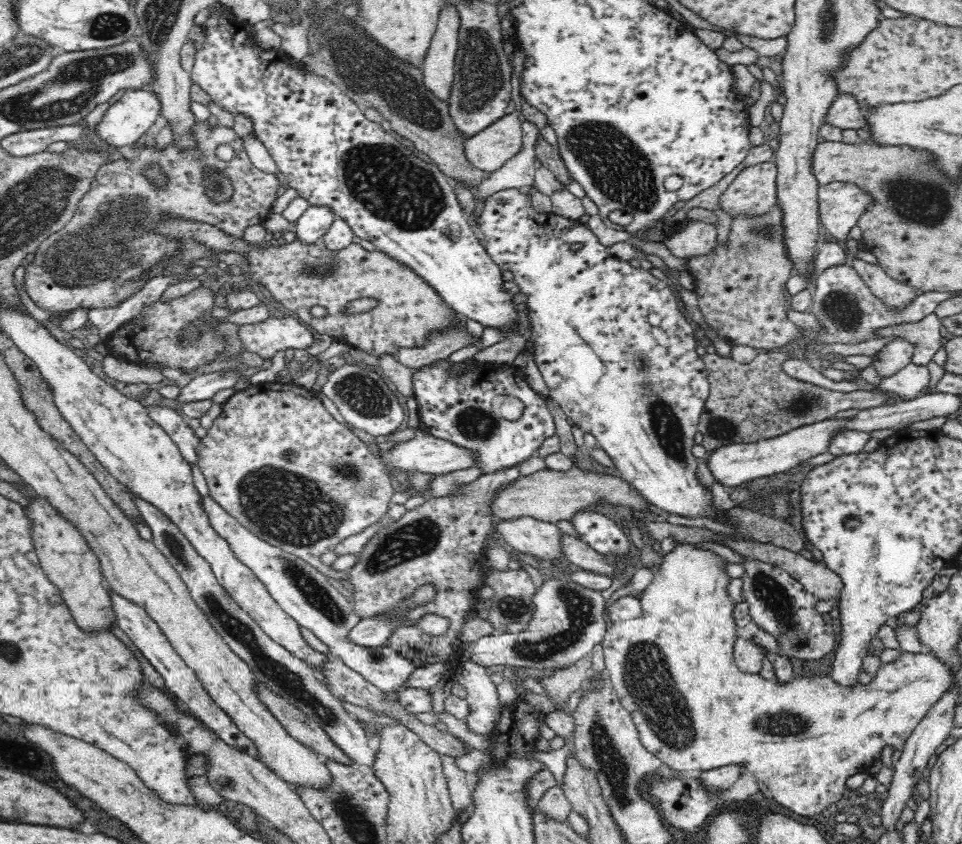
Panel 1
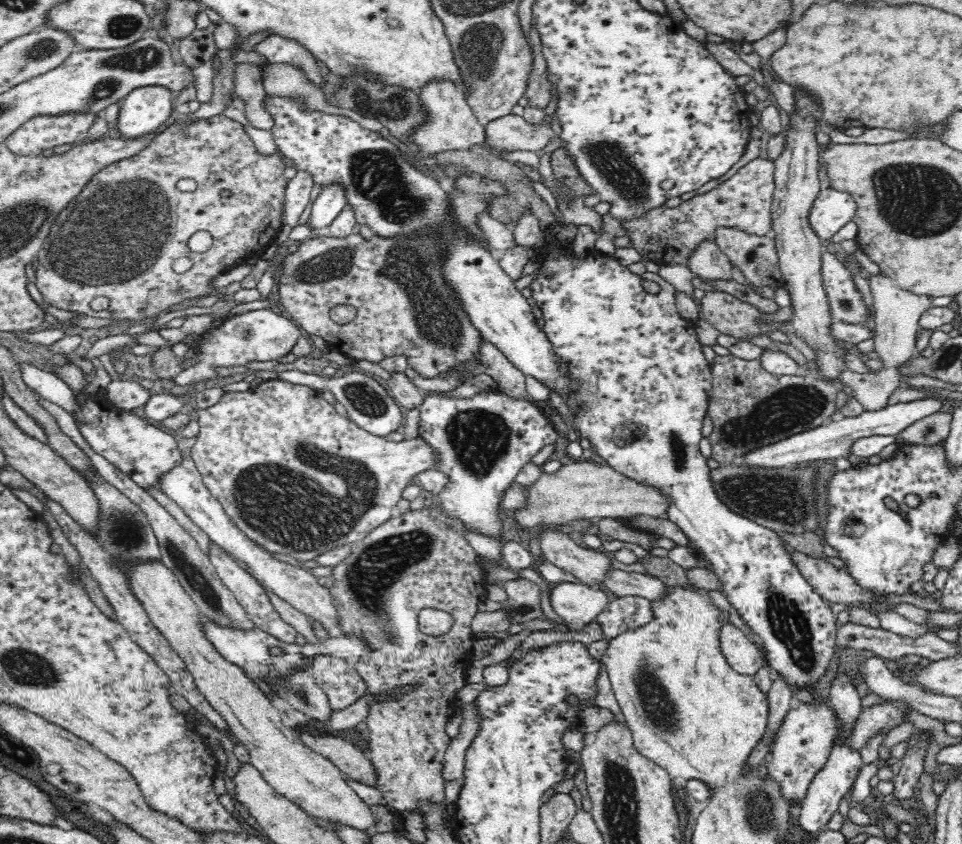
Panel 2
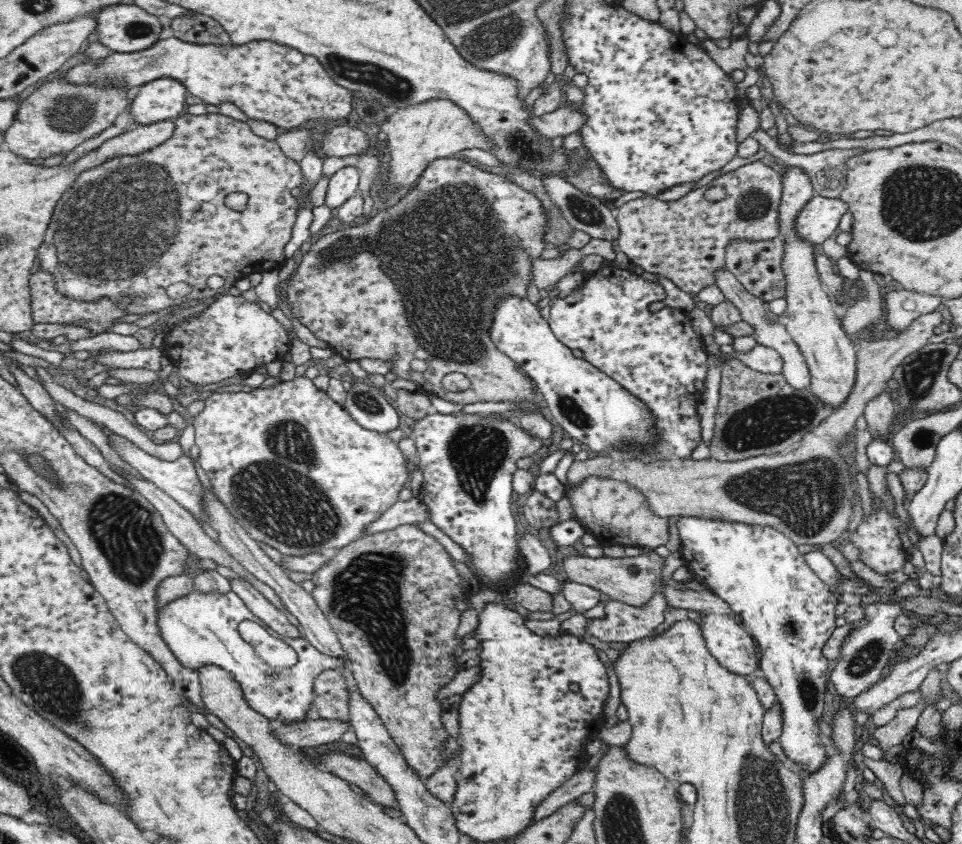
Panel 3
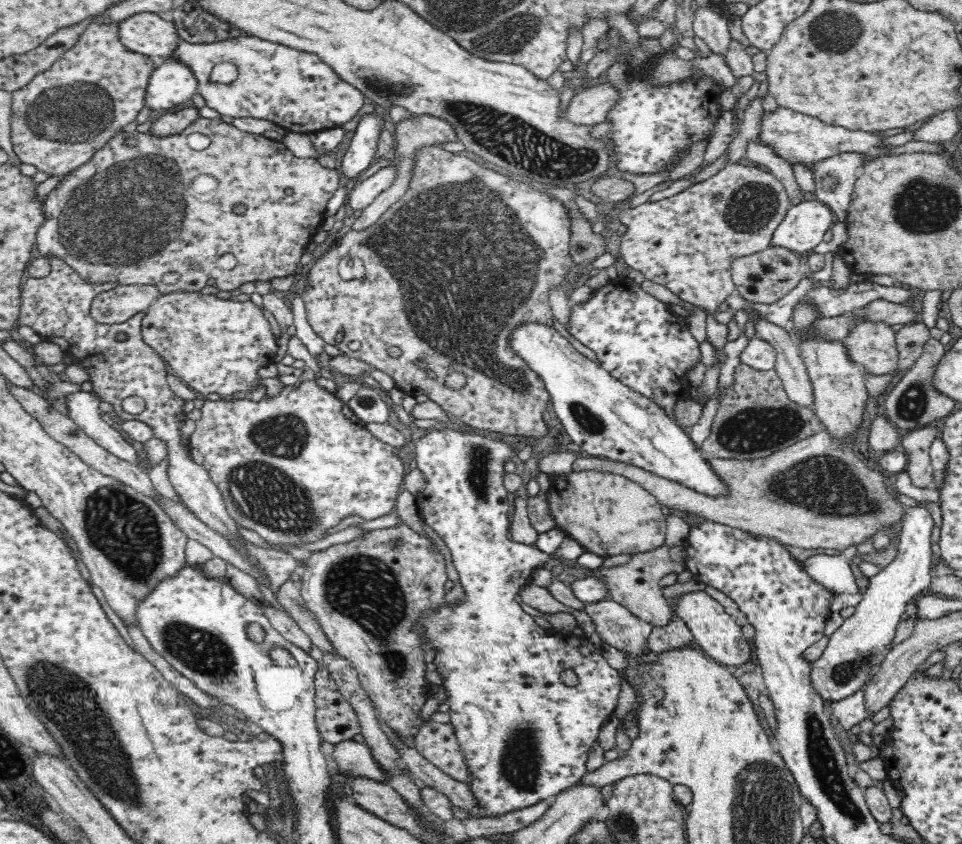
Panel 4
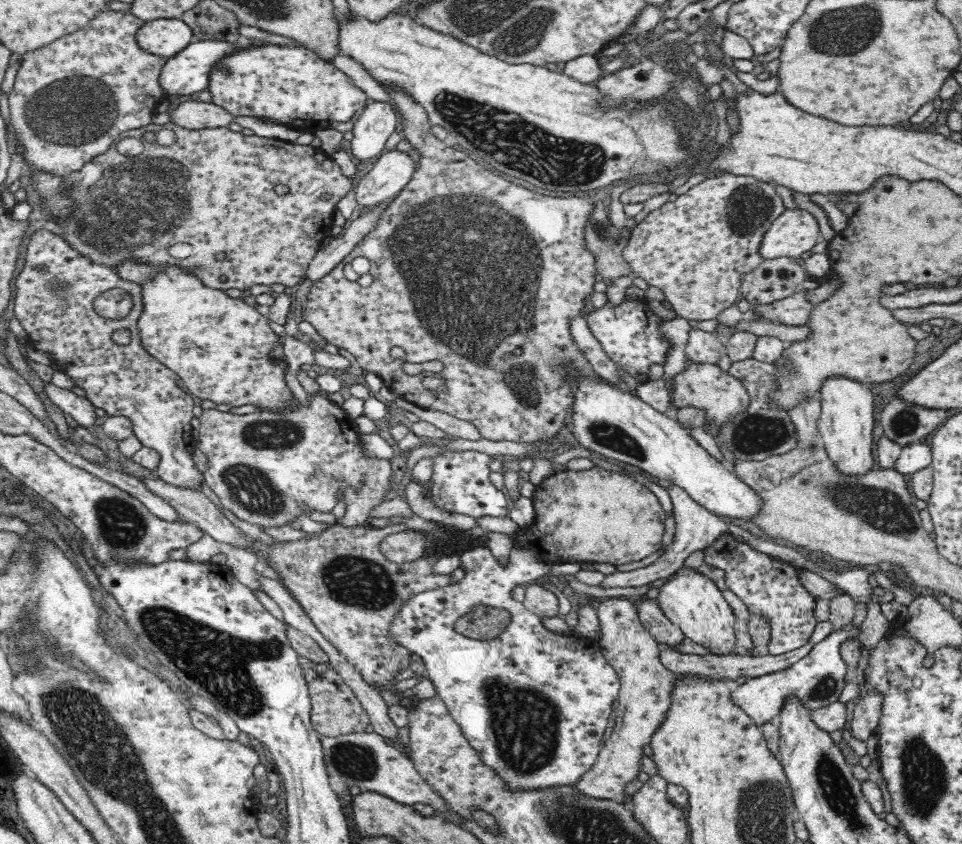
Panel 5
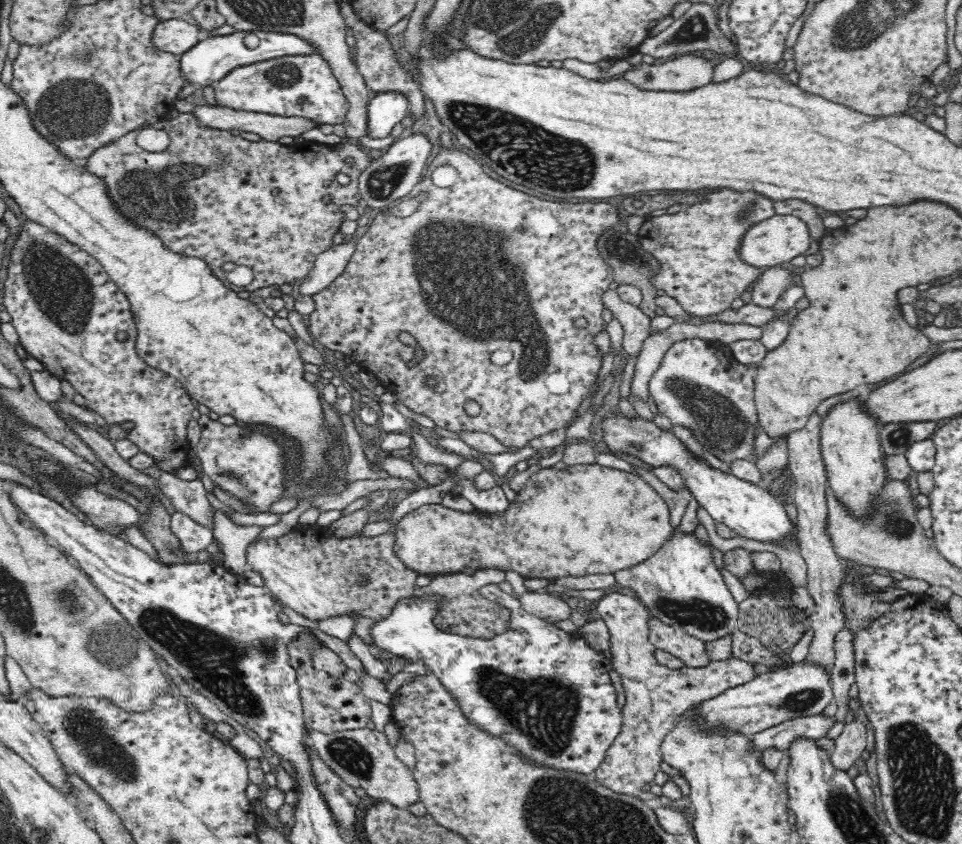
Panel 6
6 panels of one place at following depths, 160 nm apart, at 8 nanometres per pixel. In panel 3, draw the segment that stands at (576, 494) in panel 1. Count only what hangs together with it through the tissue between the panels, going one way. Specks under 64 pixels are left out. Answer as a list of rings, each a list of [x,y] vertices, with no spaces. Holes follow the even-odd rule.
[[[938,310],[924,313],[916,317],[909,327],[892,339],[880,339],[879,341],[859,342],[856,352],[856,378],[850,394],[846,400],[833,409],[832,414],[824,418],[823,422],[811,432],[804,435],[797,447],[787,452],[775,455],[762,455],[737,461],[719,461],[710,457],[705,460],[690,459],[658,459],[644,463],[640,459],[614,460],[608,456],[589,458],[585,461],[574,461],[566,472],[566,482],[563,484],[564,492],[582,484],[589,476],[602,479],[618,480],[630,485],[644,495],[650,510],[661,517],[697,516],[698,518],[721,518],[728,522],[743,522],[744,524],[756,524],[758,526],[770,526],[784,533],[790,540],[799,544],[828,544],[834,542],[848,531],[850,514],[852,514],[852,502],[854,492],[858,492],[854,473],[838,455],[838,448],[844,440],[844,436],[855,430],[856,418],[864,412],[864,406],[868,400],[878,396],[882,390],[886,390],[886,380],[893,377],[894,368],[902,364],[902,360],[913,352],[920,350],[928,344],[928,338],[933,334],[935,327],[942,323],[942,315]]]

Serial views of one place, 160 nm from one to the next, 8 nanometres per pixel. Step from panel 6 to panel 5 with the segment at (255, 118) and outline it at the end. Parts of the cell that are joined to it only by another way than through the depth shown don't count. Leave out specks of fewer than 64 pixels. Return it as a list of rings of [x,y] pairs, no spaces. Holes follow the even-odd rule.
[[[185,101],[180,103],[170,114],[171,126],[176,125],[188,130],[218,128],[233,122],[234,117],[214,103]]]

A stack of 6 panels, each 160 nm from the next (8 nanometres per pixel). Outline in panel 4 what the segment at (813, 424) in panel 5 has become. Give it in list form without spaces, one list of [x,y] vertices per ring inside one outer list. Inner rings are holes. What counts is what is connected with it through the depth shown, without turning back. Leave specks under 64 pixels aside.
[[[745,302],[742,311],[746,313],[750,324],[751,335],[765,340],[776,349],[775,371],[783,384],[783,389],[787,392],[789,399],[800,406],[813,406],[814,395],[812,383],[805,362],[802,360],[798,346],[795,344],[795,338],[784,329],[784,326],[778,326],[770,322],[765,316],[757,312],[756,303]]]

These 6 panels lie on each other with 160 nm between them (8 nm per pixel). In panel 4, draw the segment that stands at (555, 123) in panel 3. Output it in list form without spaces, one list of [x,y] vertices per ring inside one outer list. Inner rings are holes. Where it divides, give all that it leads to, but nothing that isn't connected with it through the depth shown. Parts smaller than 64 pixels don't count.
[[[610,83],[577,91],[567,100],[564,117],[580,126],[594,126],[604,122],[608,110],[618,100],[618,91]]]

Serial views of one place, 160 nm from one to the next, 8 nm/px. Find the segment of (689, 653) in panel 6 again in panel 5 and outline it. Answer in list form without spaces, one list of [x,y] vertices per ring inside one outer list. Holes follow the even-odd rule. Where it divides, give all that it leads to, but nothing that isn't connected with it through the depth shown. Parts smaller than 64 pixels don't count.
[[[644,594],[637,597],[628,596],[628,599],[634,603],[640,622],[658,644],[664,643],[670,647],[681,644],[685,634],[664,614],[656,598],[650,598]]]

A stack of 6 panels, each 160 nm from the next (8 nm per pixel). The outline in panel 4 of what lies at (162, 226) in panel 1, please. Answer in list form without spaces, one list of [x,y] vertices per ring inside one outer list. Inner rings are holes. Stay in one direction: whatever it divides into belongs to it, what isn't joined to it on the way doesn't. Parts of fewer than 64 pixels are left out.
[[[424,148],[416,156],[416,168],[414,168],[414,178],[410,182],[408,191],[394,202],[380,219],[366,229],[346,232],[338,242],[322,253],[313,264],[310,264],[309,272],[305,274],[308,278],[305,290],[301,295],[304,302],[306,319],[312,330],[320,336],[325,344],[336,345],[344,355],[358,358],[367,362],[374,369],[390,375],[397,384],[397,387],[408,394],[425,393],[432,401],[438,403],[443,410],[452,412],[455,418],[460,418],[460,423],[470,426],[472,429],[488,430],[498,432],[498,434],[509,434],[523,436],[523,438],[540,438],[548,432],[548,426],[544,421],[544,410],[548,408],[550,395],[544,387],[542,379],[532,371],[526,361],[518,357],[510,345],[508,336],[510,332],[520,324],[520,322],[539,322],[551,326],[552,314],[548,304],[550,287],[565,287],[564,282],[568,278],[568,270],[573,265],[570,257],[570,232],[571,225],[567,209],[556,199],[552,199],[542,191],[534,190],[527,184],[516,182],[513,178],[503,176],[496,171],[492,171],[469,157],[459,156],[457,153],[447,152],[442,148]],[[344,256],[349,256],[361,263],[362,274],[349,281],[342,280],[337,267]],[[424,288],[424,290],[420,290]],[[344,332],[342,340],[336,340],[336,334]],[[432,332],[432,334],[430,334]],[[390,348],[398,348],[400,356],[392,356],[396,352],[390,352]],[[422,358],[426,360],[426,368],[432,370],[432,374],[427,374],[424,370],[416,367],[416,360]],[[450,372],[464,372],[467,376],[466,385],[460,390],[452,390],[444,385],[444,378]]]

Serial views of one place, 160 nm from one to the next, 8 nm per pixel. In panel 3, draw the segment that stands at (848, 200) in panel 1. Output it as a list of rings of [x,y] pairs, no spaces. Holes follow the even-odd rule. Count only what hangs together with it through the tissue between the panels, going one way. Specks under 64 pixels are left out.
[[[814,194],[796,220],[796,231],[812,245],[822,244],[830,235],[838,232],[838,226],[847,211],[847,204],[840,198]]]

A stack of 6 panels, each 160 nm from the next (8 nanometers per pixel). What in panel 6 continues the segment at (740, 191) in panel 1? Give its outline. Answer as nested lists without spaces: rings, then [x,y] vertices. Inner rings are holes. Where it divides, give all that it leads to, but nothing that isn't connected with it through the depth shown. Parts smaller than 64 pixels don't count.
[[[719,189],[697,193],[703,197],[676,214],[646,219],[637,233],[642,249],[660,263],[660,270],[648,276],[651,284],[678,301],[693,318],[708,318],[730,309],[732,301],[749,290],[760,269],[746,264],[739,255],[741,240],[748,230],[775,216],[775,201],[756,192]]]

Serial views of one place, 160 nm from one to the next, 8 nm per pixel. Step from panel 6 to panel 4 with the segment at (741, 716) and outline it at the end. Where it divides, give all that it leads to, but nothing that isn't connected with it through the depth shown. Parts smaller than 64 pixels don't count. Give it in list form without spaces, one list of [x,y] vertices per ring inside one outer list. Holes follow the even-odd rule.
[[[928,501],[917,502],[915,506],[904,507],[902,530],[898,554],[895,560],[876,576],[869,577],[869,587],[862,592],[861,601],[855,606],[855,613],[830,636],[828,648],[820,660],[812,663],[812,686],[824,701],[848,698],[866,686],[871,679],[872,668],[878,668],[894,648],[894,638],[900,616],[906,607],[915,602],[915,597],[931,586],[932,549],[930,535],[935,527],[928,510]]]

